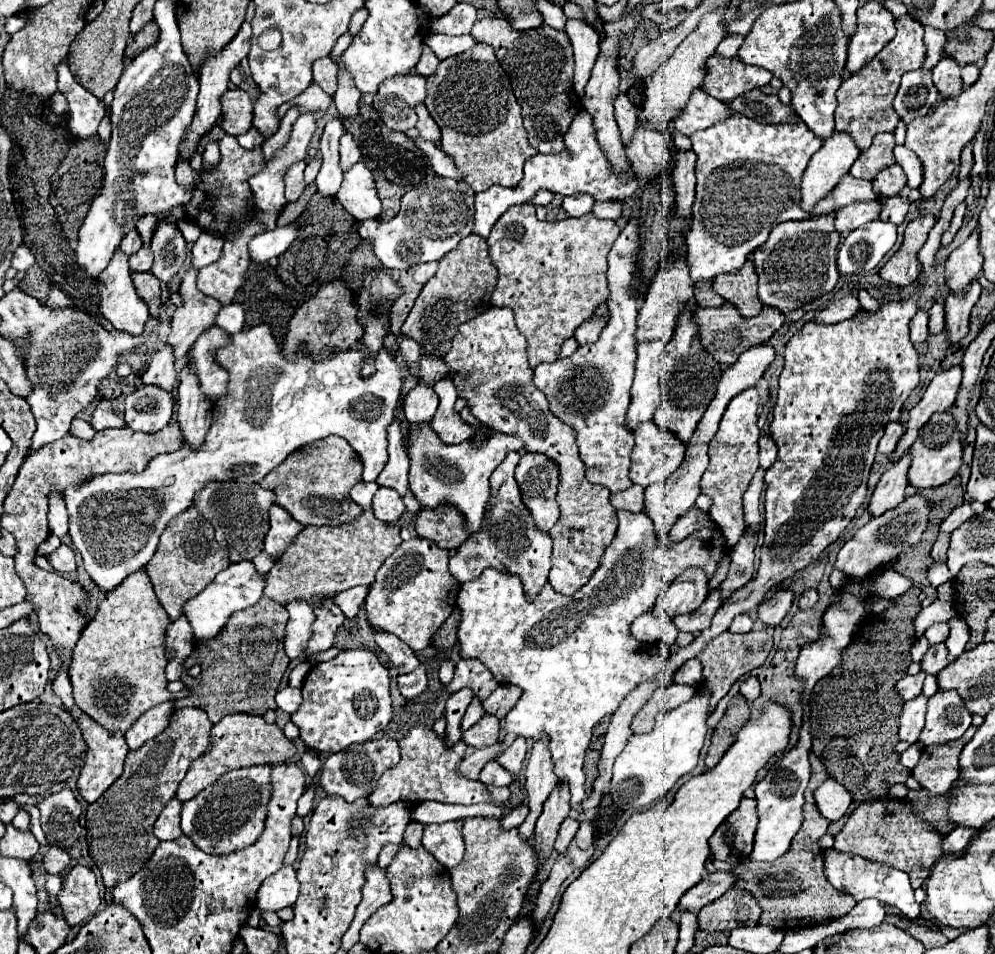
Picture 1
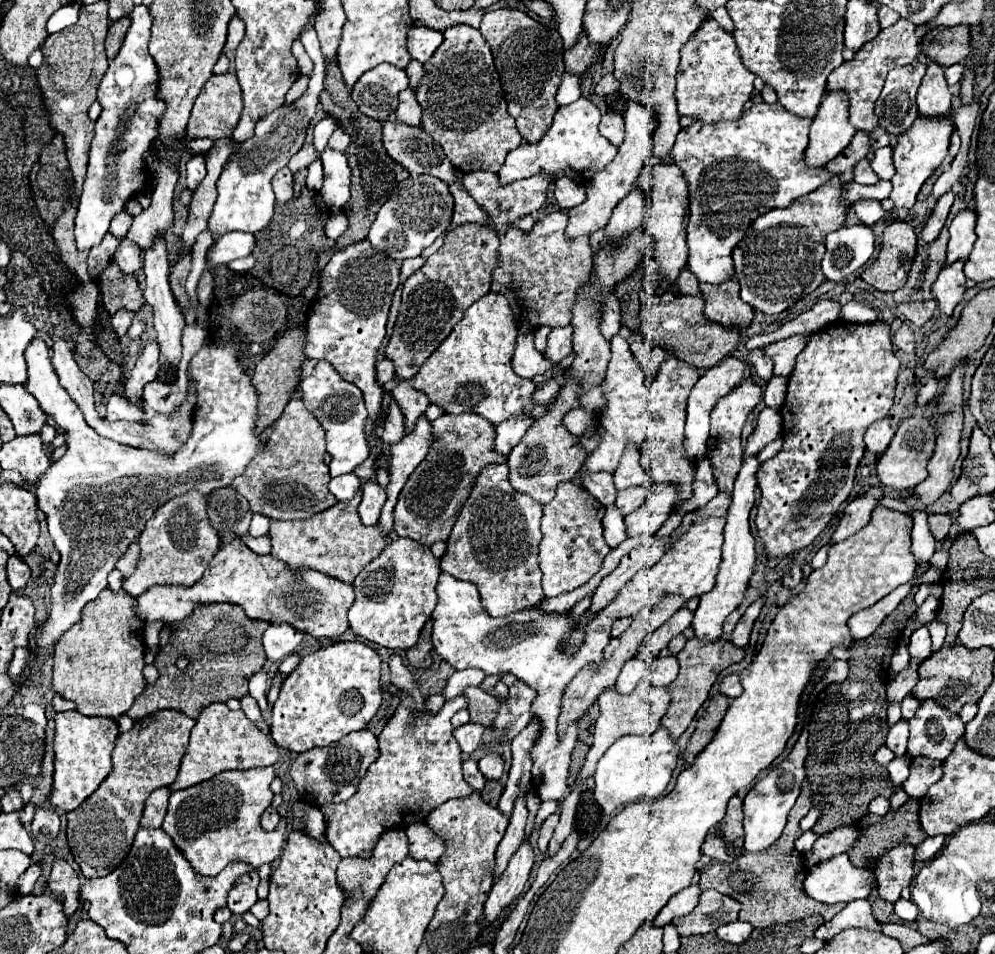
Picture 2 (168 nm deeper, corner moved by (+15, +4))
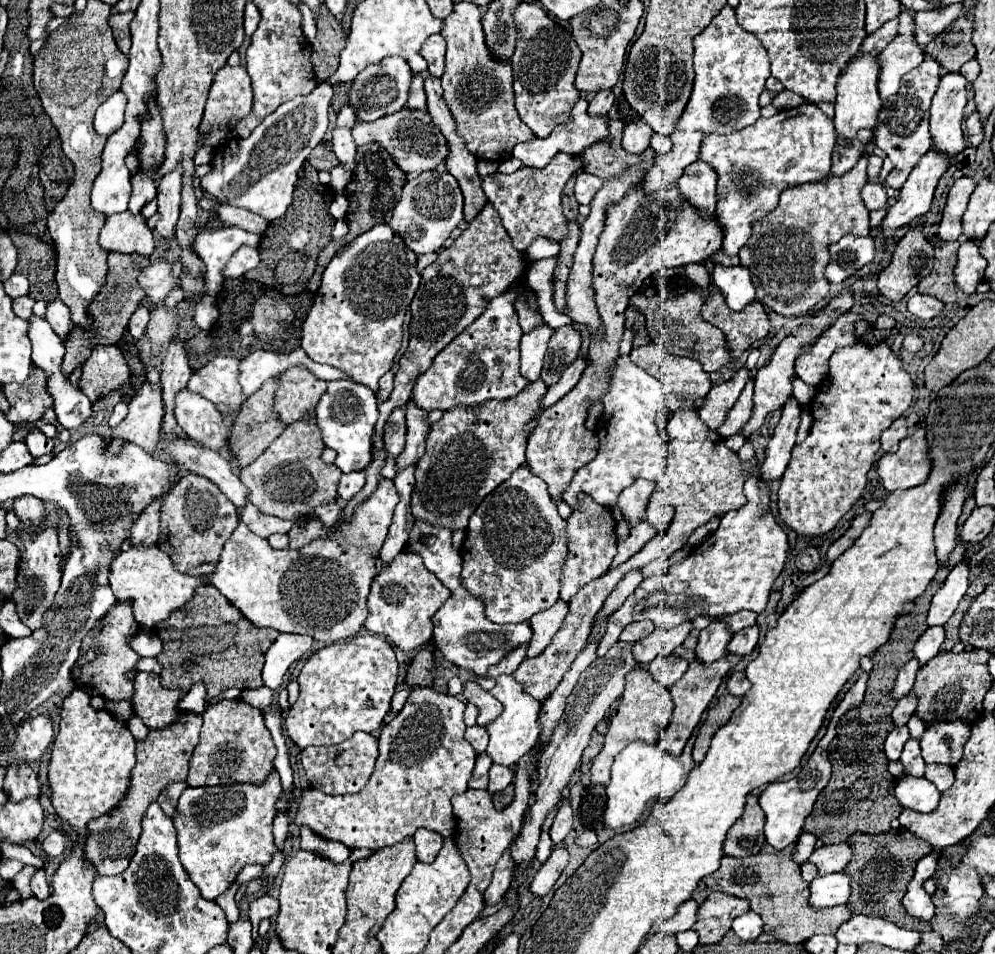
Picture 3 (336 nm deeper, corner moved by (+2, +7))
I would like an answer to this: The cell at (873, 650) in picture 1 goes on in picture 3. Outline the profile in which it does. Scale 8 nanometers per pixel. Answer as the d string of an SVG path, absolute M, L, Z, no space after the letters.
M952 564L948 570L946 568L940 570L942 576L936 576L930 582L926 592L914 602L912 612L908 616L898 618L890 640L872 654L874 670L868 680L864 704L860 704L856 710L850 710L836 728L836 738L832 740L828 750L832 762L832 778L828 786L822 790L822 794L818 796L816 806L804 824L804 832L814 834L822 844L846 842L854 832L866 832L866 834L888 832L890 822L898 818L902 812L902 806L894 798L894 776L888 772L888 758L884 756L884 740L894 730L894 722L890 714L896 702L890 690L894 686L898 670L908 660L914 658L912 646L928 628L926 614L930 608L930 600L942 586L948 572L952 570Z

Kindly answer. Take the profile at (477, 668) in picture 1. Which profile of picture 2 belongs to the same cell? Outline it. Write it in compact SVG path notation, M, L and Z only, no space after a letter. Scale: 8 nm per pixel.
M475 685L465 687L463 695L469 699L469 713L471 713L473 723L481 723L483 727L489 727L497 715L499 701Z

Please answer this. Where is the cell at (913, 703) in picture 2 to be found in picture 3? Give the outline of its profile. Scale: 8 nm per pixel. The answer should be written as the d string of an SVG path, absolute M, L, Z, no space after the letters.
M916 714L910 718L910 722L908 722L906 726L908 726L908 730L910 730L910 738L916 738L916 740L920 740L922 734L924 734L924 730L926 730L924 722L922 722Z

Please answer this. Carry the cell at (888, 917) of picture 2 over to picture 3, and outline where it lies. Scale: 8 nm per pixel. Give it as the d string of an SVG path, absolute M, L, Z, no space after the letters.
M890 830L878 836L872 834L852 834L848 838L848 844L852 848L852 858L846 864L846 874L850 876L852 894L848 900L848 906L852 914L866 914L866 916L878 916L886 918L898 926L912 928L918 932L928 932L930 924L912 918L904 906L902 896L906 894L906 884L910 882L916 862L932 852L932 846L922 842L920 838L914 838L914 834L902 830Z

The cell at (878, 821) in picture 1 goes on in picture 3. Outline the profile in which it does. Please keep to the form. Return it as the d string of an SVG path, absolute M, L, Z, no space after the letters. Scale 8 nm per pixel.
M846 842L832 844L832 846L820 846L812 852L810 862L816 864L818 876L822 876L822 874L844 870L844 866L850 862L850 854L852 854L852 850Z

